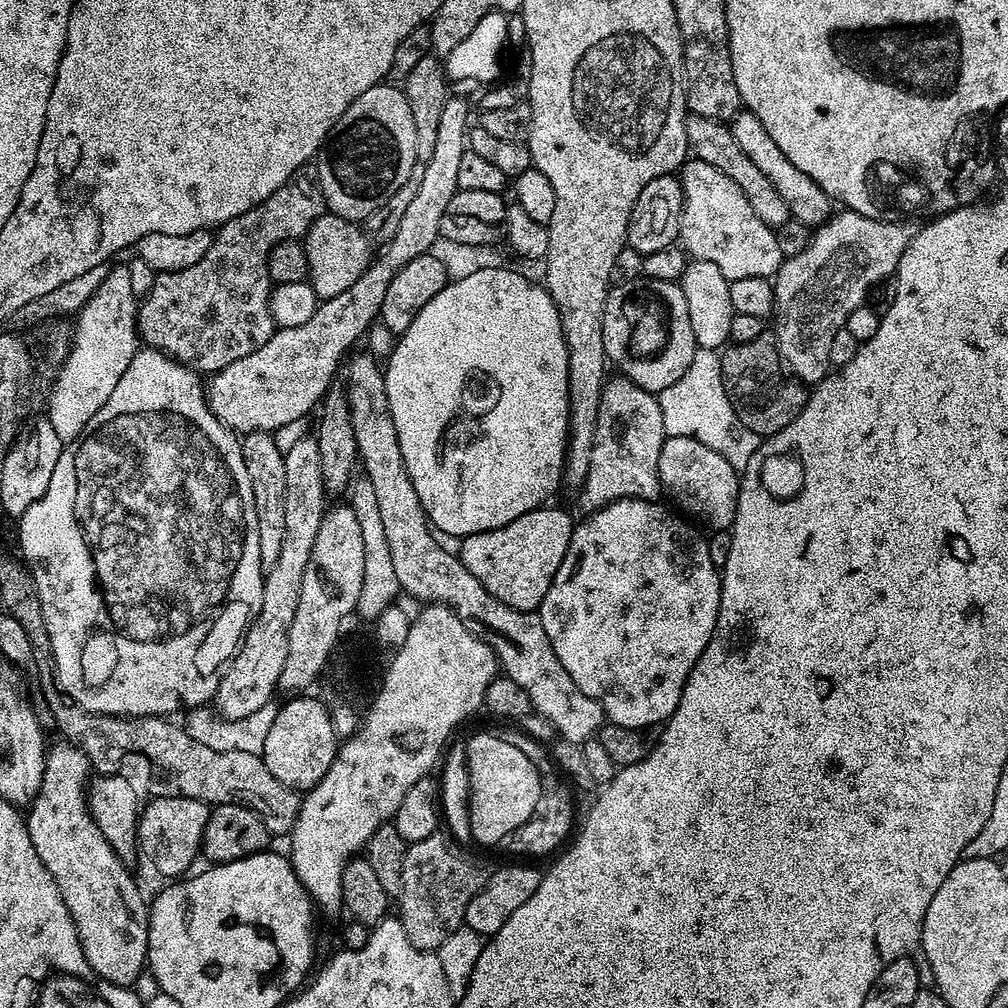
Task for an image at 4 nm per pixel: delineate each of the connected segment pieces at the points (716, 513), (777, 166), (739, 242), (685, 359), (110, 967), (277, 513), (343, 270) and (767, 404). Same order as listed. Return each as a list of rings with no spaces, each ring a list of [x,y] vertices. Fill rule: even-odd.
[[[669,436],[662,446],[662,454],[658,454],[658,474],[667,495],[669,492],[689,512],[689,517],[708,520],[712,530],[731,529],[736,517],[740,476],[722,454],[710,450],[710,446],[702,446],[702,442],[694,438]]]
[[[741,110],[732,117],[730,127],[734,134],[734,142],[738,142],[739,148],[750,157],[750,162],[754,162],[754,166],[758,166],[758,170],[762,170],[762,174],[770,178],[774,190],[782,194],[788,207],[789,217],[809,226],[825,224],[828,217],[833,215],[834,201],[824,193],[822,186],[818,186],[818,182],[814,182],[814,178],[810,178],[810,174],[802,174],[802,170],[798,170],[798,166],[794,166],[794,162],[790,162],[790,158],[786,158],[782,150],[778,150],[778,142],[770,138],[766,126],[758,122],[756,115],[750,111]]]
[[[695,158],[684,161],[678,179],[684,195],[678,240],[685,253],[693,260],[714,262],[730,282],[742,278],[775,277],[786,258],[782,250],[778,250],[774,229],[754,214],[750,202],[746,202],[746,194],[742,194],[722,170]]]
[[[637,278],[613,283],[608,289],[602,314],[602,342],[608,362],[619,375],[642,386],[642,390],[658,394],[666,386],[674,386],[694,362],[696,339],[690,327],[690,310],[686,310],[686,294],[674,280]]]
[[[59,743],[47,749],[42,786],[26,812],[30,842],[34,842],[34,850],[38,858],[42,858],[42,866],[46,866],[58,886],[58,894],[62,894],[66,910],[70,910],[70,918],[78,930],[82,954],[86,954],[86,962],[92,968],[92,975],[101,976],[106,982],[123,988],[132,988],[140,971],[143,973],[146,968],[149,905],[146,900],[144,904],[144,896],[140,893],[135,878],[128,873],[131,872],[129,865],[117,858],[110,842],[102,838],[102,830],[98,830],[94,818],[88,813],[86,789],[90,783],[90,765],[86,754],[82,754],[82,750],[78,750],[73,744]]]
[[[250,432],[243,437],[240,449],[242,458],[246,462],[246,474],[250,474],[250,490],[254,490],[254,514],[258,514],[258,554],[260,565],[268,569],[278,562],[278,553],[282,550],[282,538],[286,538],[286,506],[284,495],[286,494],[286,466],[284,465],[284,453],[278,450],[274,438],[267,432]]]
[[[331,214],[317,218],[303,236],[302,243],[308,263],[306,279],[316,291],[317,301],[334,298],[334,294],[342,294],[342,290],[354,286],[374,256],[373,245],[359,223]]]
[[[764,331],[754,338],[754,342],[742,342],[741,344],[729,343],[720,352],[720,365],[722,366],[722,382],[730,402],[734,406],[734,414],[750,430],[754,430],[756,435],[767,438],[790,426],[794,418],[804,409],[804,403],[808,401],[810,392],[801,381],[786,374],[786,369],[781,361],[780,352],[776,348],[776,338],[771,331]]]

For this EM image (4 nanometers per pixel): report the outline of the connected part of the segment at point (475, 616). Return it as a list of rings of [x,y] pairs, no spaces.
[[[347,392],[350,422],[354,426],[354,442],[356,455],[362,465],[363,475],[374,486],[374,502],[378,502],[378,514],[382,514],[382,530],[386,530],[386,546],[390,546],[390,558],[394,561],[394,574],[398,574],[398,582],[405,593],[409,592],[416,600],[424,600],[425,605],[444,604],[456,611],[456,617],[464,621],[474,635],[487,642],[496,655],[496,663],[503,675],[509,676],[530,698],[535,715],[545,716],[560,731],[561,741],[568,741],[572,746],[583,745],[599,733],[600,727],[606,723],[602,706],[594,698],[582,694],[578,686],[566,674],[566,666],[558,662],[558,654],[554,654],[554,646],[550,646],[550,638],[546,638],[546,630],[542,630],[542,622],[536,612],[523,612],[506,606],[494,594],[490,594],[466,570],[459,556],[442,550],[432,533],[432,525],[424,512],[422,502],[418,502],[418,490],[410,482],[410,474],[402,462],[402,450],[398,446],[398,434],[394,430],[392,416],[384,416],[384,402],[388,399],[386,392]]]

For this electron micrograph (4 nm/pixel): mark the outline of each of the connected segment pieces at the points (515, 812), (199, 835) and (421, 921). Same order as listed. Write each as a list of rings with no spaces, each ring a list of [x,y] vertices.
[[[480,732],[477,736],[467,738],[465,743],[465,758],[469,772],[469,824],[472,840],[480,844],[503,845],[504,840],[518,826],[525,824],[534,814],[540,801],[539,770],[535,768],[529,758],[526,758],[517,747],[504,742],[499,734],[491,736],[488,732]]]
[[[157,796],[141,807],[136,826],[139,851],[168,878],[180,878],[189,871],[188,867],[201,855],[204,831],[208,821],[209,805],[194,798],[181,796]]]
[[[438,830],[430,834],[430,838],[422,838],[422,842],[409,844],[404,855],[402,890],[398,897],[398,903],[400,903],[398,919],[406,930],[406,938],[410,938],[410,942],[414,942],[414,946],[418,946],[418,950],[423,952],[439,950],[442,942],[446,942],[446,938],[450,938],[450,934],[454,934],[454,930],[458,930],[463,925],[466,906],[470,898],[478,894],[478,890],[486,879],[486,872],[483,872],[478,865],[471,864],[458,849],[460,848],[454,843],[451,835]]]

